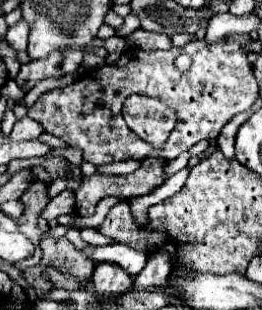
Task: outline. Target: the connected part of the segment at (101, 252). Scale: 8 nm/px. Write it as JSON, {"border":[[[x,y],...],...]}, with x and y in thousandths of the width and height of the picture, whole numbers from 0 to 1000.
{"border":[[[424,784],[401,797],[324,797],[309,803],[309,816],[324,816],[363,848],[439,848],[477,868],[500,894],[515,894],[561,848],[561,823],[538,823],[531,810],[508,810],[500,797],[454,784]]]}

